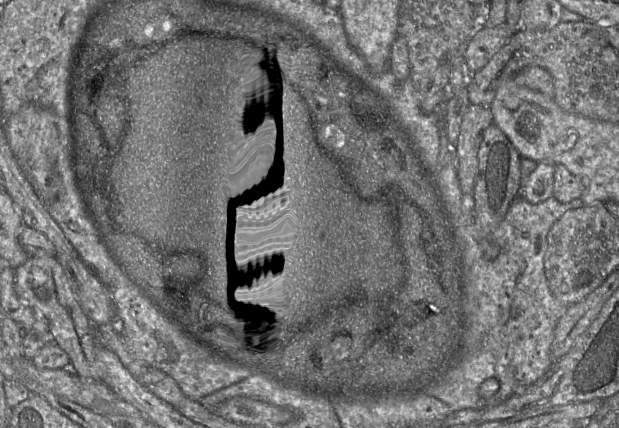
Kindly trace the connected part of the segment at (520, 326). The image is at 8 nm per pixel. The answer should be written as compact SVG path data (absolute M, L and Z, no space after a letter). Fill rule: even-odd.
M448 143L433 184L452 234L458 239L462 273L466 277L463 278L463 330L458 353L436 380L418 392L439 400L455 412L476 410L524 392L555 362L551 355L554 329L568 306L554 297L545 276L547 235L566 211L584 205L581 198L562 203L554 196L532 204L518 195L487 239L478 235L472 194L463 193L460 188L456 145ZM489 378L498 382L498 389L492 397L484 399L479 388Z

